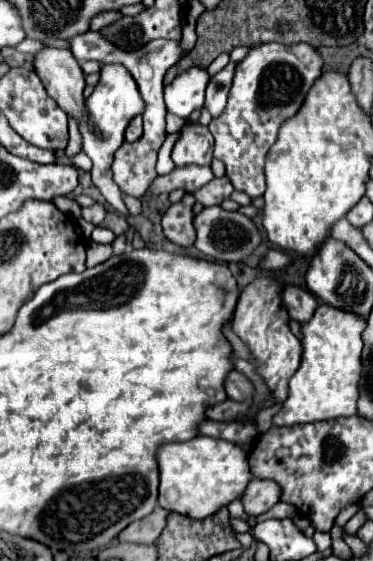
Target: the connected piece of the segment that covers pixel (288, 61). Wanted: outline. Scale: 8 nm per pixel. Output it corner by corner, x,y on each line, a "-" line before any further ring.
262,43
238,63
228,105
220,117
212,119
210,133
214,135
214,159
226,165
226,175
234,189
250,197
264,195
264,159
274,145
282,121
292,117
306,99
306,93
322,73
322,57
308,43
282,45

